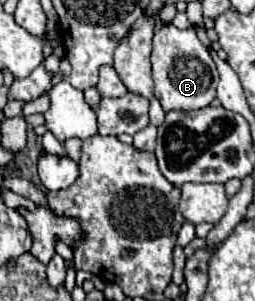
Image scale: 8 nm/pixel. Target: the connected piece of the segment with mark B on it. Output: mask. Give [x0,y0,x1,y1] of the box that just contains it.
[150,24,218,112]

